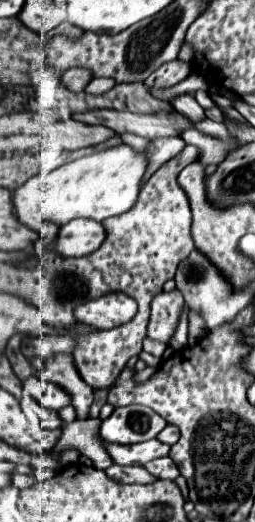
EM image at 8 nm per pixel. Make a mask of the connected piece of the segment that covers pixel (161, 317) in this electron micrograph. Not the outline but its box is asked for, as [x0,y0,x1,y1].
[147,289,183,343]

